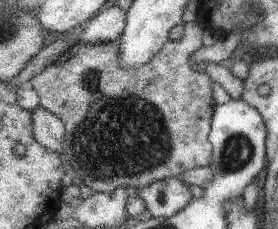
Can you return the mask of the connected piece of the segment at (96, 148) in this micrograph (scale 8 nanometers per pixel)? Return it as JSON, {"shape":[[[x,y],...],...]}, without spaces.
{"shape":[[[196,20],[184,23],[184,35],[179,40],[168,40],[164,47],[152,59],[139,68],[123,68],[119,59],[120,39],[114,39],[101,44],[85,44],[77,42],[68,48],[64,53],[60,52],[56,61],[51,66],[45,67],[38,75],[28,81],[28,86],[36,89],[40,97],[39,105],[47,109],[50,113],[56,114],[62,120],[65,127],[65,134],[62,139],[62,153],[66,154],[66,159],[70,160],[72,169],[94,193],[110,193],[117,187],[136,187],[141,190],[143,187],[154,183],[156,180],[180,177],[185,171],[197,167],[210,165],[212,146],[208,141],[208,134],[211,128],[211,119],[214,113],[215,103],[212,97],[211,77],[205,71],[193,71],[190,68],[190,55],[198,48],[202,47],[202,28]]]}

